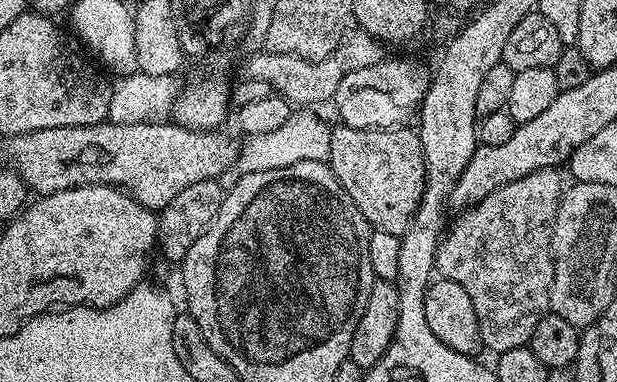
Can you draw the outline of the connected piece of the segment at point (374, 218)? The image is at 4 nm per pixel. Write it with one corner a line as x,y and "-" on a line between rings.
339,124
332,129
331,143
327,162
337,176
343,191
353,200
353,204
365,216
365,220
374,229
381,232
393,232
403,235
409,228
417,208
421,204
421,196
425,188
425,156
421,152
421,140
418,133
411,128
392,128
380,130
358,130

